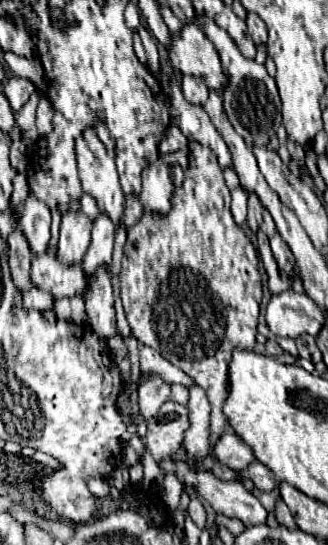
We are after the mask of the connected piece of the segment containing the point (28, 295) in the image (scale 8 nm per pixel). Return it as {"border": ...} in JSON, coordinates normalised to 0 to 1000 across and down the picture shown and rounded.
{"border":[[[101,528],[88,536],[70,536],[70,565],[113,565],[113,569],[162,569],[168,543],[155,536],[125,536],[119,528]]]}

